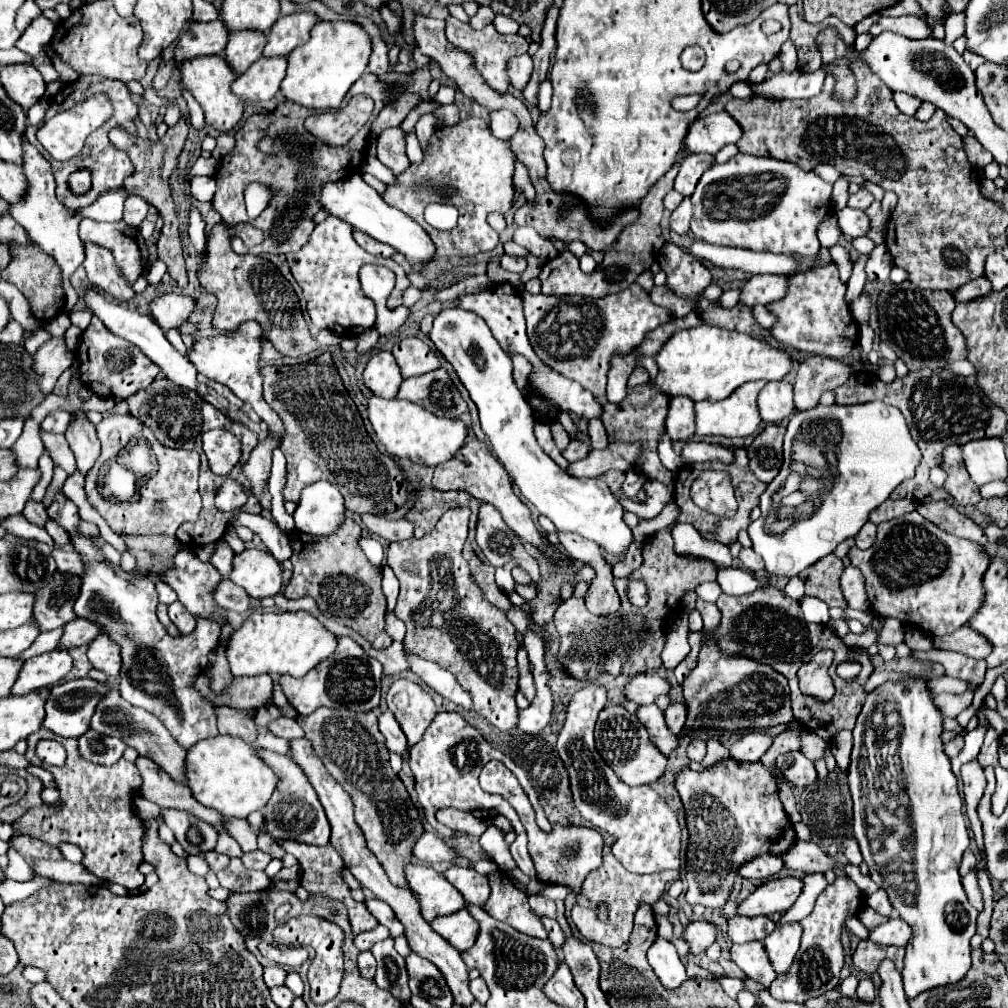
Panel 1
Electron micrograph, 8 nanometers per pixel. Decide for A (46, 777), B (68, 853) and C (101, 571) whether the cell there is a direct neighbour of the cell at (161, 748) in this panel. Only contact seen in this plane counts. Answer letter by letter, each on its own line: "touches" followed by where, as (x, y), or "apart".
A: apart
B: apart
C: touches (152, 715)

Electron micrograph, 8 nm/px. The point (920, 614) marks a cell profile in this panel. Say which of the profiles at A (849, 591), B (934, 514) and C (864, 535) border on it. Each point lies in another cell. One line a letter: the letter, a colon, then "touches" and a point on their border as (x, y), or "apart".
A: touches (863, 584)
B: touches (948, 532)
C: touches (872, 544)

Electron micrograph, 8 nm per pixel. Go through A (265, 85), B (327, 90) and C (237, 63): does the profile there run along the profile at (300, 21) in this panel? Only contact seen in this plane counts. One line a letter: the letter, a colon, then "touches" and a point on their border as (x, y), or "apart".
A: touches (275, 56)
B: touches (305, 41)
C: touches (265, 44)

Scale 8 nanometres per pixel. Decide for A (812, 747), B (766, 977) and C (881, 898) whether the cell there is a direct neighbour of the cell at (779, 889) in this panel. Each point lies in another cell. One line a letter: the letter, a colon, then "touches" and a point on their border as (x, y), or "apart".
A: apart
B: apart
C: apart

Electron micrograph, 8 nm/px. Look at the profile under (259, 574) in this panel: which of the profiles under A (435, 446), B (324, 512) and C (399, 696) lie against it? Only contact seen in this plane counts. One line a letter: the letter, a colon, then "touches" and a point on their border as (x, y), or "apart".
A: apart
B: apart
C: apart

